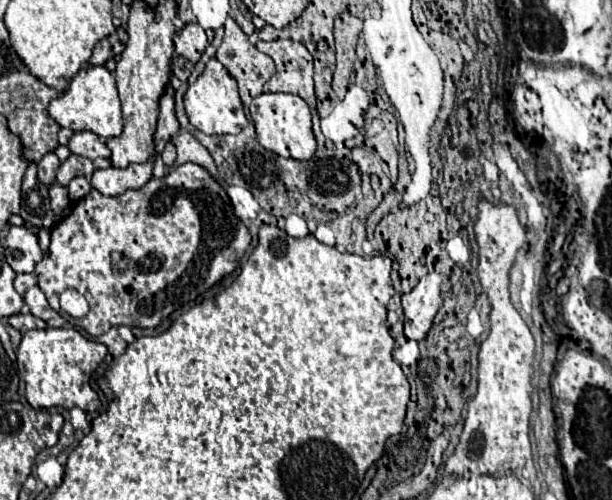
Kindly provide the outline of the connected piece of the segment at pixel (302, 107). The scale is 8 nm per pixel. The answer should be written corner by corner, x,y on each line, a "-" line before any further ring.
262,93
252,99
250,105
250,117
256,127
258,143
272,151
278,153
280,157
292,157
292,159
312,159
316,151
316,139
312,133
312,117
310,109
304,99
292,93

